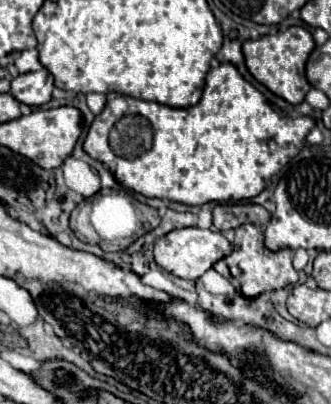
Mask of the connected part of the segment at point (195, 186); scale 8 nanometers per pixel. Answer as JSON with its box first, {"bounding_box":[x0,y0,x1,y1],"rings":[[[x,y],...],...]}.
{"bounding_box":[83,63,315,205],"rings":[[[221,63],[217,69],[211,69],[207,73],[203,97],[193,107],[173,109],[173,107],[167,107],[161,103],[141,101],[141,99],[133,99],[133,97],[127,97],[127,103],[129,103],[129,109],[125,111],[125,115],[119,121],[111,115],[109,105],[105,107],[105,111],[101,115],[95,117],[95,121],[87,133],[87,139],[83,143],[83,149],[93,159],[105,163],[109,167],[109,171],[113,173],[113,177],[123,187],[127,187],[135,193],[141,193],[145,197],[179,201],[185,205],[203,205],[209,201],[229,203],[229,199],[241,201],[241,199],[251,199],[251,197],[259,195],[265,189],[265,181],[269,181],[281,167],[285,167],[289,163],[289,159],[293,159],[297,155],[297,139],[299,139],[299,151],[301,151],[307,133],[315,127],[315,121],[307,115],[297,117],[297,119],[281,117],[279,109],[275,109],[271,103],[267,103],[265,95],[259,93],[249,81],[245,81],[241,77],[241,73],[235,69],[235,65],[231,65],[231,63]]]}

